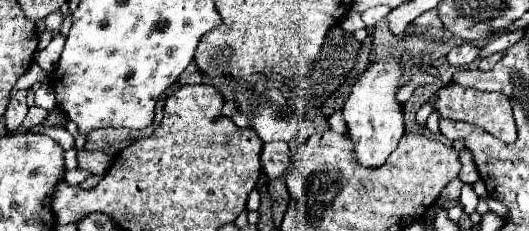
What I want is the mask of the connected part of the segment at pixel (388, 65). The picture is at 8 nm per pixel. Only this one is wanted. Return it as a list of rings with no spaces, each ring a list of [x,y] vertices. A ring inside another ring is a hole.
[[[388,56],[368,66],[368,70],[354,84],[350,98],[342,108],[354,158],[364,168],[382,166],[388,160],[388,156],[396,150],[400,138],[404,136],[402,104],[396,100],[396,90],[400,86],[402,86],[402,66],[398,64],[398,56]]]

